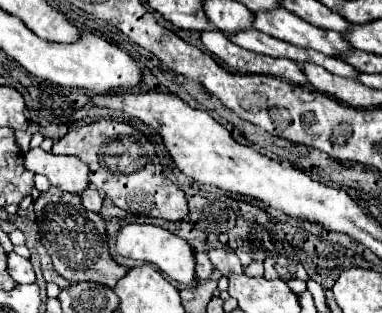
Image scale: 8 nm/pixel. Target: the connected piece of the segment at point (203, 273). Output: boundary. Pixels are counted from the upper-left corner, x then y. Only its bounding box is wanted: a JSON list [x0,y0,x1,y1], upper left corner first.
[197,252,213,280]

